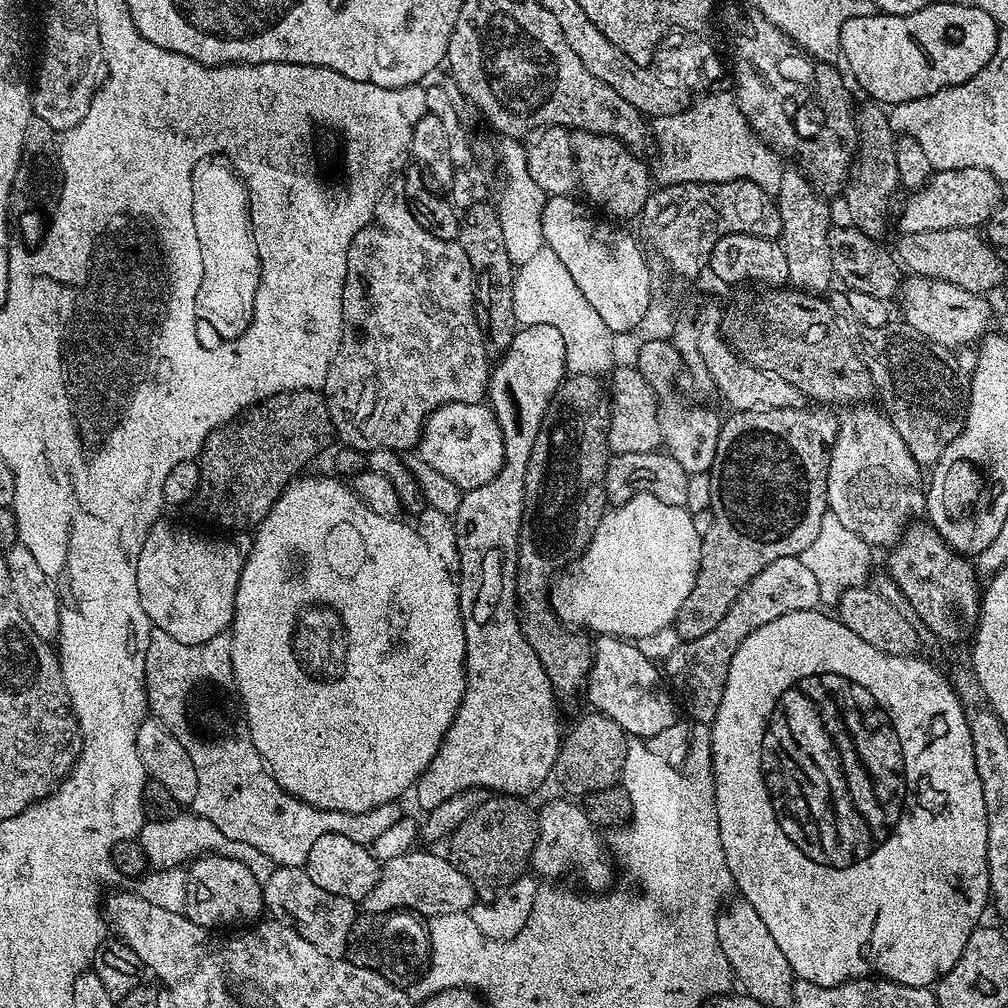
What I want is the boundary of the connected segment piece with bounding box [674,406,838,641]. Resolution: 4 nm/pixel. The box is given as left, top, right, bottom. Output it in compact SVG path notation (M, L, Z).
M801 406L799 408L783 408L782 410L762 410L761 412L732 412L723 417L720 433L718 434L718 454L716 460L712 463L712 507L710 509L710 523L706 531L702 533L700 542L700 569L694 578L694 590L686 597L686 602L682 602L682 608L678 610L674 627L681 641L702 638L702 634L710 634L722 618L726 618L726 610L730 610L732 603L738 598L740 591L751 582L753 578L770 562L778 562L778 558L790 558L799 556L818 538L818 530L822 526L822 518L829 515L828 499L826 498L826 478L828 477L828 457L826 445L836 439L836 430L838 427L837 413L832 410L821 410L816 406Z

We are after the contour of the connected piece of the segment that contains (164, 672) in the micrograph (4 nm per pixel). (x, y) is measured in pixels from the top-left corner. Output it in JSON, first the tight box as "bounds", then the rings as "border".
{"bounds":[144,628,402,868],"border":[[[153,628],[150,634],[150,646],[146,650],[146,682],[144,683],[144,688],[151,691],[152,702],[155,705],[156,712],[160,712],[160,716],[164,716],[164,720],[168,720],[170,734],[174,734],[174,738],[178,738],[178,742],[182,742],[182,747],[185,748],[186,754],[190,754],[190,762],[194,762],[194,766],[198,770],[198,778],[200,779],[199,814],[211,817],[214,826],[218,826],[218,829],[222,830],[222,833],[226,834],[226,837],[232,838],[235,841],[246,842],[247,845],[262,850],[262,854],[266,858],[272,859],[277,866],[281,868],[285,868],[286,866],[303,868],[310,854],[310,846],[314,846],[314,842],[318,842],[318,838],[322,838],[322,834],[330,834],[331,832],[346,834],[346,838],[354,838],[354,842],[365,846],[371,845],[386,830],[395,828],[402,817],[402,812],[396,809],[397,805],[395,803],[383,804],[369,812],[335,812],[334,810],[322,810],[321,808],[310,806],[298,798],[294,798],[289,792],[282,790],[282,786],[278,786],[276,779],[268,774],[268,769],[264,766],[264,760],[258,754],[258,750],[250,738],[248,722],[244,719],[242,705],[236,691],[236,679],[234,678],[234,666],[232,665],[232,637],[228,632],[223,632],[214,638],[210,638],[210,642],[206,642],[205,644],[183,644],[174,638],[170,638],[170,634],[166,634],[166,630]]]}

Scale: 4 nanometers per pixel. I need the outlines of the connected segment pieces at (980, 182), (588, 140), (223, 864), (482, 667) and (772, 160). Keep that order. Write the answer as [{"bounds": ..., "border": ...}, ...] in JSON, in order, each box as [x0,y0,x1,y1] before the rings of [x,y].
[{"bounds":[900,168,1002,232],"border":[[[955,168],[936,170],[928,183],[919,189],[904,204],[900,212],[900,230],[905,232],[929,232],[930,230],[950,230],[951,228],[979,229],[987,225],[996,209],[1002,203],[1002,185],[990,170],[981,168]]]},{"bounds":[571,130,650,220],"border":[[[579,130],[571,133],[572,157],[576,160],[576,174],[579,187],[589,196],[593,205],[601,204],[608,212],[628,220],[639,217],[640,211],[648,201],[650,168],[636,156],[631,156],[629,145],[612,136],[599,136],[593,132]]]},{"bounds":[186,854,265,930],"border":[[[205,854],[191,861],[186,875],[186,915],[190,922],[209,930],[232,930],[237,926],[255,925],[265,915],[262,884],[242,862]]]},{"bounds":[414,326,566,810],"border":[[[524,326],[516,333],[516,337],[510,342],[508,351],[503,356],[495,361],[494,367],[491,369],[488,386],[486,389],[486,400],[490,405],[493,414],[496,415],[498,426],[502,430],[502,438],[504,439],[504,461],[502,462],[502,470],[498,470],[498,474],[494,474],[494,478],[490,478],[490,482],[486,482],[486,486],[478,486],[477,488],[467,489],[463,493],[464,496],[460,500],[460,505],[454,511],[454,523],[456,525],[456,541],[458,542],[458,569],[460,568],[460,576],[458,572],[458,587],[460,589],[460,613],[462,614],[462,626],[466,634],[466,675],[468,681],[464,687],[462,694],[462,702],[456,711],[456,717],[451,726],[446,730],[443,742],[438,746],[438,750],[434,754],[434,758],[430,762],[427,770],[417,778],[414,785],[414,793],[420,799],[421,809],[427,810],[434,806],[442,806],[442,802],[446,798],[450,798],[454,794],[458,794],[467,788],[487,788],[489,793],[503,794],[505,796],[518,796],[521,798],[527,797],[527,792],[532,792],[535,788],[543,786],[547,780],[553,775],[555,764],[554,758],[559,752],[562,739],[562,729],[560,730],[560,720],[556,717],[556,699],[557,693],[554,691],[550,678],[546,674],[546,670],[542,666],[542,662],[538,662],[538,654],[534,654],[534,650],[530,646],[530,642],[522,634],[520,629],[520,619],[516,617],[516,559],[518,558],[518,546],[520,545],[520,523],[524,517],[524,483],[526,482],[526,466],[530,462],[530,450],[534,450],[534,438],[538,438],[538,430],[540,423],[544,417],[544,412],[548,408],[548,402],[552,395],[560,388],[560,383],[566,379],[566,369],[564,367],[564,359],[566,358],[566,342],[562,342],[562,334],[558,334],[558,330],[554,330],[554,326]]]},{"bounds":[650,91,786,197],"border":[[[731,91],[704,96],[697,104],[689,103],[679,112],[657,116],[651,121],[650,136],[656,139],[660,165],[654,176],[666,184],[721,184],[735,180],[749,180],[762,186],[766,194],[779,197],[782,178],[786,171],[780,165],[781,155],[769,148],[746,122]]]}]

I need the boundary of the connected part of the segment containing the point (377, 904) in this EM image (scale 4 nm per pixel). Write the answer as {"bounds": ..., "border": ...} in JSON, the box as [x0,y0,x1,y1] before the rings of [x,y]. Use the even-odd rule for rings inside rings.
{"bounds":[362,850,478,918],"border":[[[411,850],[385,861],[374,890],[370,890],[362,902],[363,911],[386,913],[404,909],[424,918],[468,912],[477,901],[478,893],[461,871],[447,857],[441,856]]]}

